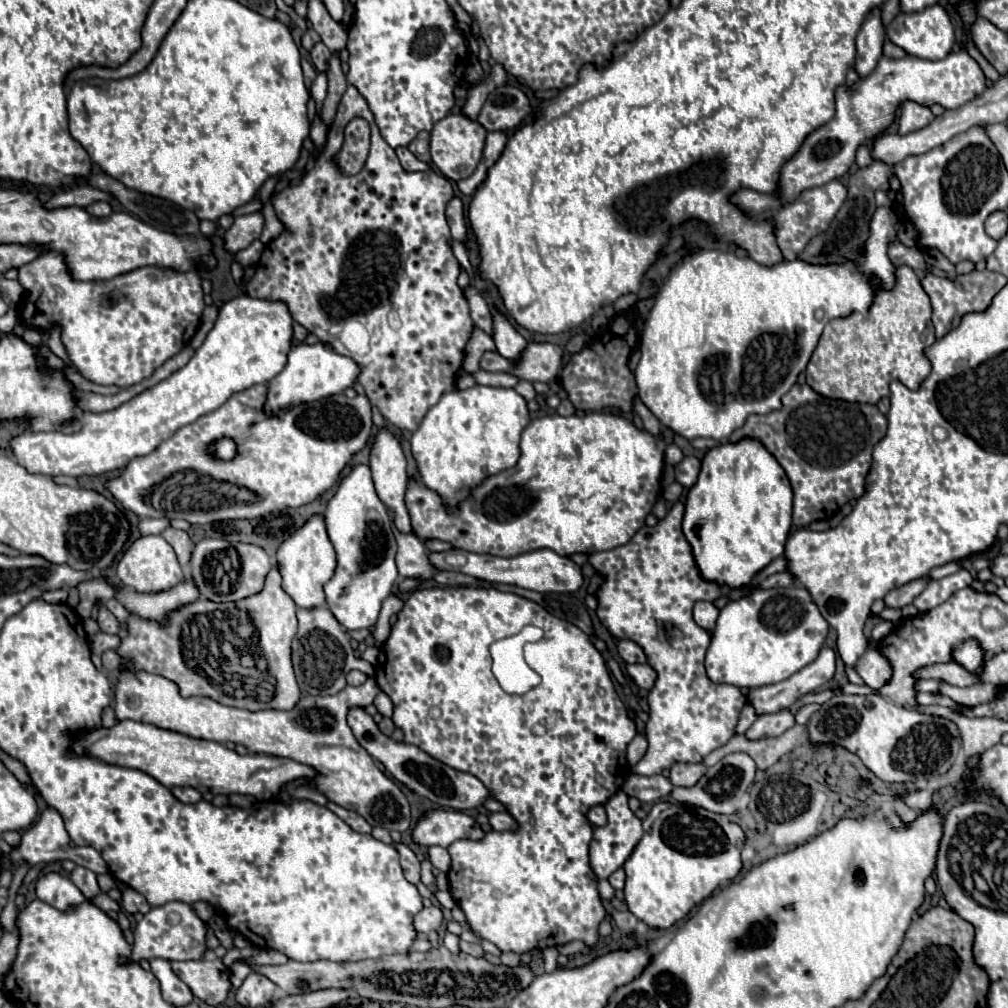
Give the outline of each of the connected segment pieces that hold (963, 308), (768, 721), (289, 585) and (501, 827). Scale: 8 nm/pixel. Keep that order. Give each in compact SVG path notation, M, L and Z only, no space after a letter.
M971 271L967 275L957 275L955 279L947 279L947 277L937 277L933 273L925 273L921 277L921 287L925 289L925 293L931 299L933 305L933 325L935 325L935 335L937 339L941 339L943 335L947 335L951 329L955 329L963 315L967 313L983 313L987 311L987 307L991 305L991 299L1007 285L1007 277L995 271Z
M789 709L777 711L777 713L767 713L759 715L757 721L747 729L749 739L761 739L761 737L777 737L785 733L787 729L795 727L795 715Z
M315 515L311 517L301 529L297 529L277 551L277 565L281 573L281 587L291 595L297 607L301 609L315 609L325 605L325 595L323 595L323 585L325 581L331 579L335 571L335 549L331 547L331 541L325 531L323 517Z
M503 811L503 813L491 813L489 815L489 823L491 823L491 827L495 831L517 831L519 829L517 821L507 811Z

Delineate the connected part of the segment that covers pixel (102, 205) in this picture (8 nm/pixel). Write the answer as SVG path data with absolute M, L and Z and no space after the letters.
M99 201L99 203L93 203L87 207L87 213L91 213L93 217L107 217L111 211L113 211L111 205L105 201Z

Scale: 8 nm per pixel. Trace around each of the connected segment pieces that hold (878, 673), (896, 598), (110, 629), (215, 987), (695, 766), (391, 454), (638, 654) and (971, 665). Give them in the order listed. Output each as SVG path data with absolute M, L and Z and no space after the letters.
M869 649L855 665L855 671L861 673L861 679L871 689L879 689L891 681L891 665L887 663L887 657L877 649Z
M917 579L917 581L903 585L903 587L889 591L883 599L885 607L905 607L905 605L909 605L925 589L925 585L927 585L927 579Z
M99 601L99 617L97 617L99 629L105 633L117 633L119 631L119 623L113 617L113 613L103 605L103 601Z
M221 959L215 961L173 961L175 975L191 989L193 997L211 1007L223 1005L231 991L229 969Z
M675 763L671 767L671 783L673 787L693 787L705 773L707 767L703 763Z
M379 429L375 447L371 451L369 469L373 473L375 491L381 503L393 513L393 523L397 531L411 533L409 511L405 507L407 461L401 451L401 445L389 431Z
M619 641L617 651L623 657L623 661L627 661L627 663L647 663L643 649L633 641Z
M967 639L959 647L955 647L955 651L951 655L953 655L953 661L957 665L961 665L965 671L969 671L971 675L975 675L975 677L983 675L985 651L983 651L983 647L979 647L979 641Z

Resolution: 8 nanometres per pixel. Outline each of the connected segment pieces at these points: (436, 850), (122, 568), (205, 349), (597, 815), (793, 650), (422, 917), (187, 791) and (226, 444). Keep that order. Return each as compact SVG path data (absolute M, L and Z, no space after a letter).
M429 847L429 859L431 859L433 867L437 867L443 873L447 873L451 867L451 857L449 857L447 849L443 849L443 847Z
M145 535L123 553L119 565L117 565L117 577L123 585L131 587L139 593L155 593L155 591L169 591L171 587L183 583L185 573L177 561L177 555L173 547L161 537L161 535Z
M249 295L235 297L227 301L219 317L215 321L215 327L207 333L203 345L195 351L195 355L189 359L185 367L175 371L165 381L157 383L155 387L143 391L141 395L133 397L131 401L123 403L121 407L105 413L77 413L77 419L83 423L83 427L77 433L31 433L25 431L11 439L11 451L19 465L23 465L29 473L41 473L41 475L71 475L71 477L95 477L105 475L117 469L123 469L131 459L149 455L155 451L163 441L167 441L177 429L197 421L201 415L207 415L215 409L219 409L231 395L245 391L259 383L269 383L287 363L287 353L291 349L293 329L291 329L291 315L285 307L285 303L273 303L263 299L251 299Z
M595 805L595 807L591 807L591 809L587 811L587 819L591 819L591 823L593 823L595 827L601 827L601 825L605 825L605 821L607 821L607 815L605 815L605 809L603 809L603 805Z
M803 585L757 589L749 597L731 601L719 611L717 627L707 649L707 675L713 683L729 683L741 689L779 683L817 657L827 631L829 623Z
M427 907L427 909L423 909L421 913L415 915L413 923L415 923L417 931L429 933L433 929L439 929L439 925L443 923L443 913L441 913L439 907Z
M173 787L171 793L181 801L181 803L197 803L201 799L199 791L191 789L191 787Z
M223 437L223 439L213 441L213 443L207 447L207 453L209 453L213 459L219 459L219 461L231 461L231 459L235 459L235 455L237 455L239 451L237 451L235 439Z

